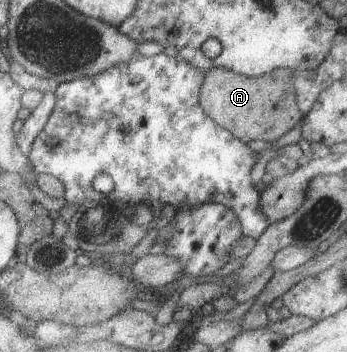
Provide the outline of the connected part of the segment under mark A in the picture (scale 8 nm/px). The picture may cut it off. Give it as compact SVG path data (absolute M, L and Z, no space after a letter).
M214 67L205 73L200 98L202 108L220 125L240 137L240 140L264 140L268 144L276 144L276 140L302 122L292 69L278 68L256 78L224 67Z

